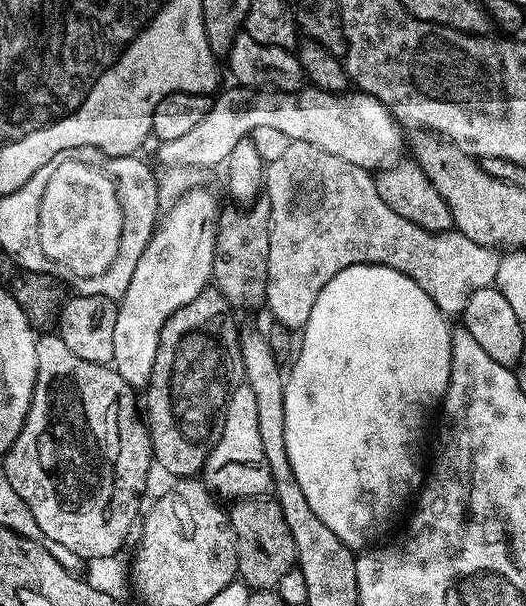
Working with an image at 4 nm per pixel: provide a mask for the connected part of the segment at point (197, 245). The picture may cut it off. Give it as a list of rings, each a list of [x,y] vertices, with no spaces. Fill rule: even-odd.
[[[191,189],[168,213],[162,214],[157,228],[152,233],[145,247],[144,254],[134,268],[133,279],[129,282],[122,298],[117,301],[117,323],[113,326],[113,367],[129,383],[132,389],[139,391],[151,380],[153,359],[157,357],[157,343],[161,339],[161,327],[185,303],[193,303],[201,291],[208,288],[212,280],[213,255],[215,254],[215,238],[221,205],[207,189]]]

